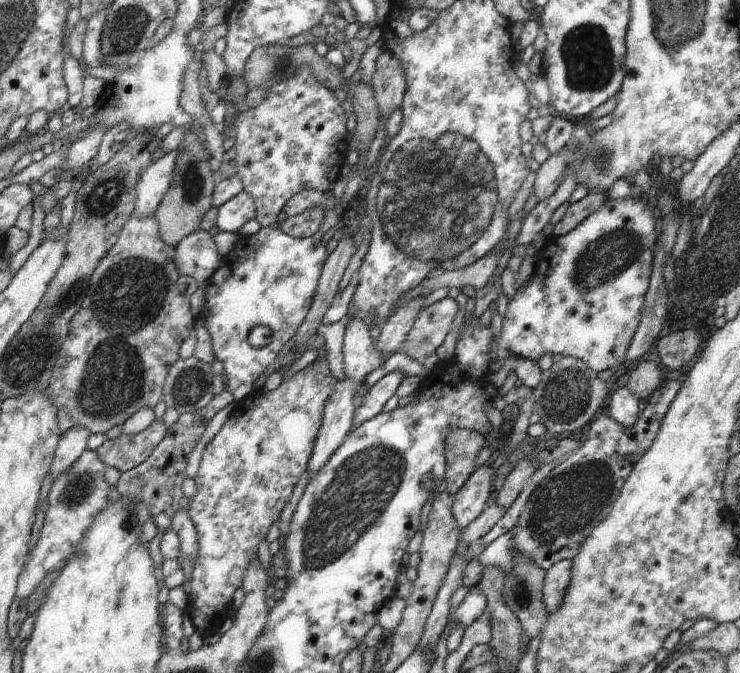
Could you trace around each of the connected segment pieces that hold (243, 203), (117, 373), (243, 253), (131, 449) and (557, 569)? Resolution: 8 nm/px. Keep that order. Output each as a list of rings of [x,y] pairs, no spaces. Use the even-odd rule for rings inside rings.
[[[240,192],[219,207],[217,216],[215,226],[220,231],[239,234],[244,224],[256,217],[254,200],[248,192]]]
[[[132,215],[122,228],[116,244],[98,262],[94,274],[90,276],[81,308],[68,324],[68,334],[47,387],[50,402],[58,408],[62,429],[82,426],[92,434],[103,434],[124,424],[144,406],[154,409],[163,399],[168,370],[180,359],[179,349],[190,336],[196,321],[190,300],[176,286],[181,274],[174,266],[174,250],[174,247],[162,242],[154,217],[138,218]]]
[[[306,190],[292,196],[280,214],[280,219],[286,219],[289,216],[302,214],[306,210],[318,207],[323,208],[324,221],[314,236],[292,238],[292,236],[280,232],[280,228],[276,228],[276,226],[262,227],[261,231],[254,232],[252,236],[240,235],[236,249],[221,258],[218,270],[205,282],[206,304],[204,304],[200,318],[205,320],[205,328],[211,336],[215,359],[224,365],[225,389],[232,392],[234,402],[243,400],[246,395],[255,393],[256,380],[267,370],[268,366],[276,361],[286,342],[296,335],[312,305],[318,287],[318,278],[320,278],[324,262],[327,260],[326,248],[321,239],[330,228],[339,223],[339,220],[348,213],[348,210],[343,205],[338,206],[336,198],[330,192]],[[258,326],[267,326],[272,332],[271,342],[262,348],[252,347],[248,340],[251,331]]]
[[[156,418],[150,428],[134,436],[121,434],[115,440],[106,440],[95,450],[96,456],[106,467],[114,467],[121,473],[132,470],[148,460],[154,448],[166,438],[168,428],[162,419]]]
[[[572,559],[560,560],[545,571],[543,600],[548,613],[554,614],[562,604],[570,580],[572,580]]]

